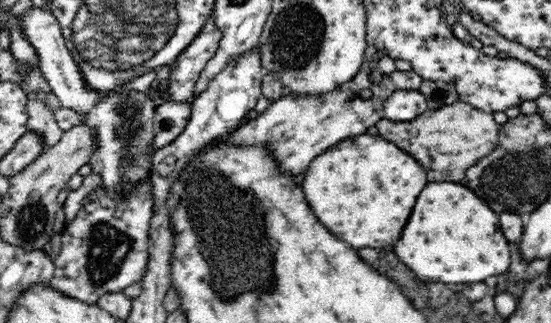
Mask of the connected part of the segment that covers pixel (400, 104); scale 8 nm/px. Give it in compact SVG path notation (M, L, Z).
M396 90L384 101L384 118L394 122L410 122L429 108L426 97L419 91Z

